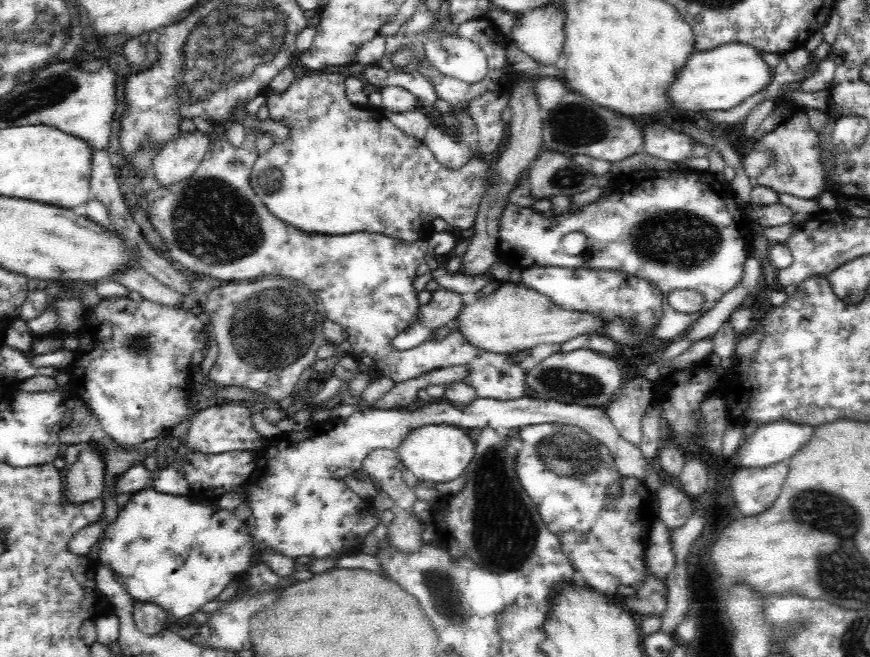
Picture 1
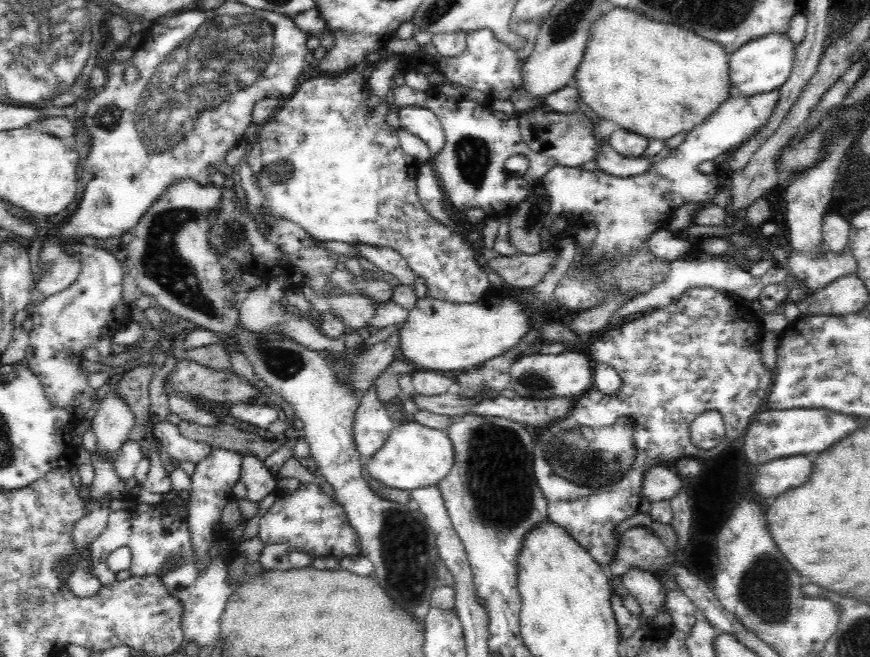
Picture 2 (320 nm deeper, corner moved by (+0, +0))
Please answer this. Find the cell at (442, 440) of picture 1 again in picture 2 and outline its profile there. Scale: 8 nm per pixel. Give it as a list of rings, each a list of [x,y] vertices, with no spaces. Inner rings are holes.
[[[406,419],[392,429],[384,445],[366,460],[363,467],[378,483],[411,492],[440,483],[450,473],[453,462],[454,448],[444,430],[427,428],[412,419]]]

